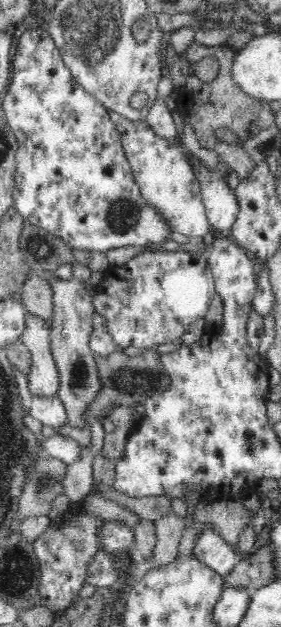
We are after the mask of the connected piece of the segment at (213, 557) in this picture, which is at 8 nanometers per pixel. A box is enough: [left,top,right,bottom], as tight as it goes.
[191,522,239,577]

